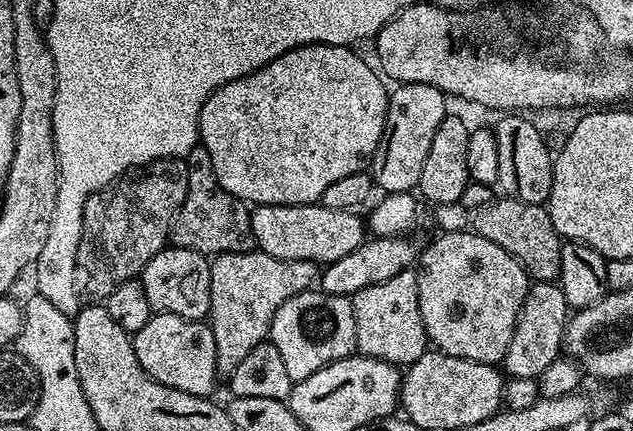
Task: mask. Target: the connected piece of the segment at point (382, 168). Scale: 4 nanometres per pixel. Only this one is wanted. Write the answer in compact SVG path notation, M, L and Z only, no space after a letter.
M401 83L387 97L387 116L383 136L375 157L369 164L373 183L380 192L388 195L406 195L414 192L421 181L421 168L429 157L429 145L433 145L433 133L437 125L449 114L448 96L428 83Z

